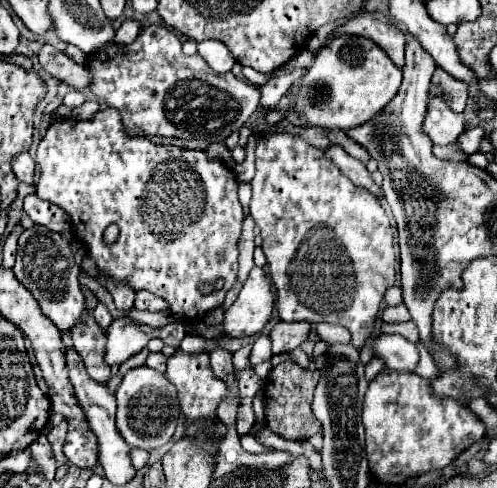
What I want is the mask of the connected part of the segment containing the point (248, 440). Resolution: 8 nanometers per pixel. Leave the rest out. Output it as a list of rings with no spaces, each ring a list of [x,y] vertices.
[[[247,434],[241,438],[241,445],[243,449],[249,453],[259,454],[259,453],[272,453],[275,451],[272,447],[266,447],[256,441],[256,439]]]

